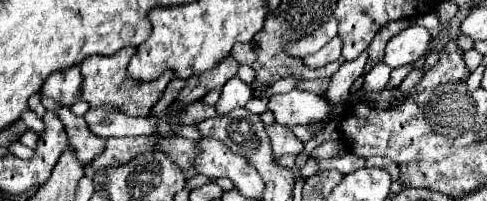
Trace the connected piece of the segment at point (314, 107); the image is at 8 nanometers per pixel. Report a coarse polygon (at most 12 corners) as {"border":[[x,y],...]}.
{"border":[[317,94],[271,96],[277,124],[325,120],[331,106]]}

